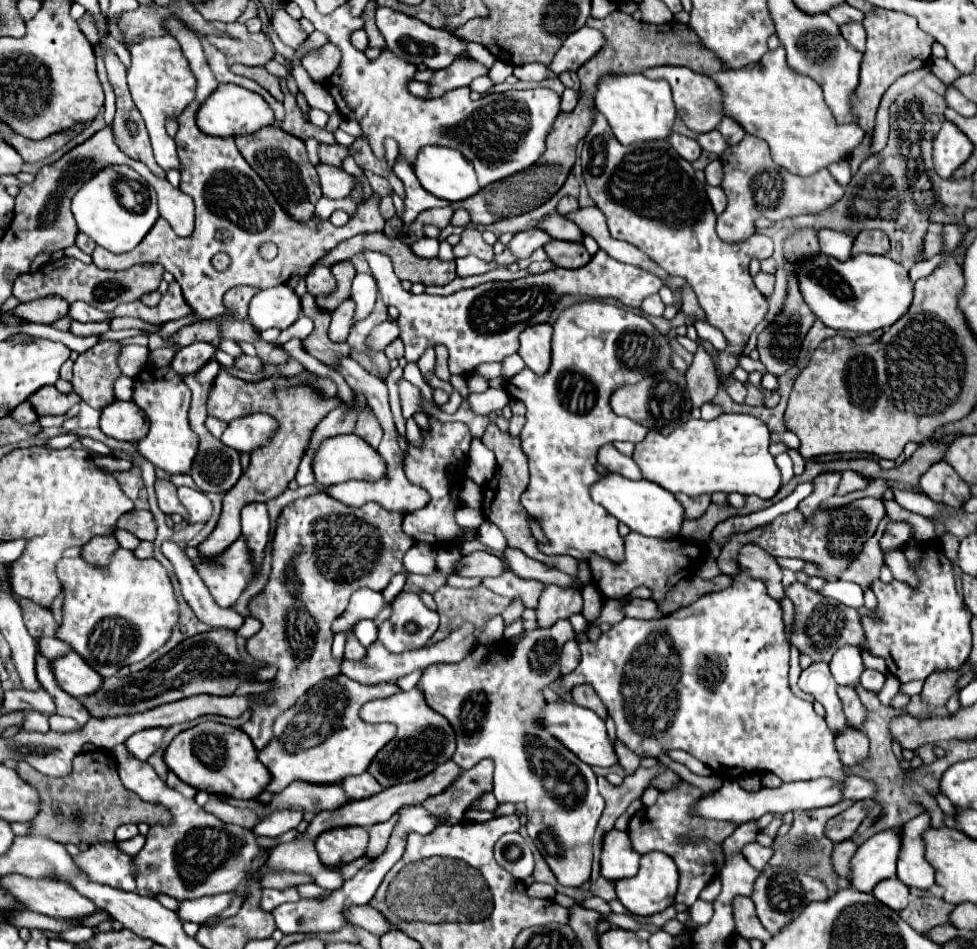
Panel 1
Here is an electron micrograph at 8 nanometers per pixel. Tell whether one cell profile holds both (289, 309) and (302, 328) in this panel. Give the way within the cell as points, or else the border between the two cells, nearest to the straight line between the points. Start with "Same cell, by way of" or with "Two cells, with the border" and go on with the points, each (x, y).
Two cells, with the border (281, 331), (288, 328), (288, 326), (294, 324), (294, 322), (298, 320), (301, 314)

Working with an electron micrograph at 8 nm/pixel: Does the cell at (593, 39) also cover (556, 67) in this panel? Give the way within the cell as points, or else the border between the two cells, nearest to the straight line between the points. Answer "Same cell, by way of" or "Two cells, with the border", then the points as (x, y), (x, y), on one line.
Same cell, by way of (573, 46)

